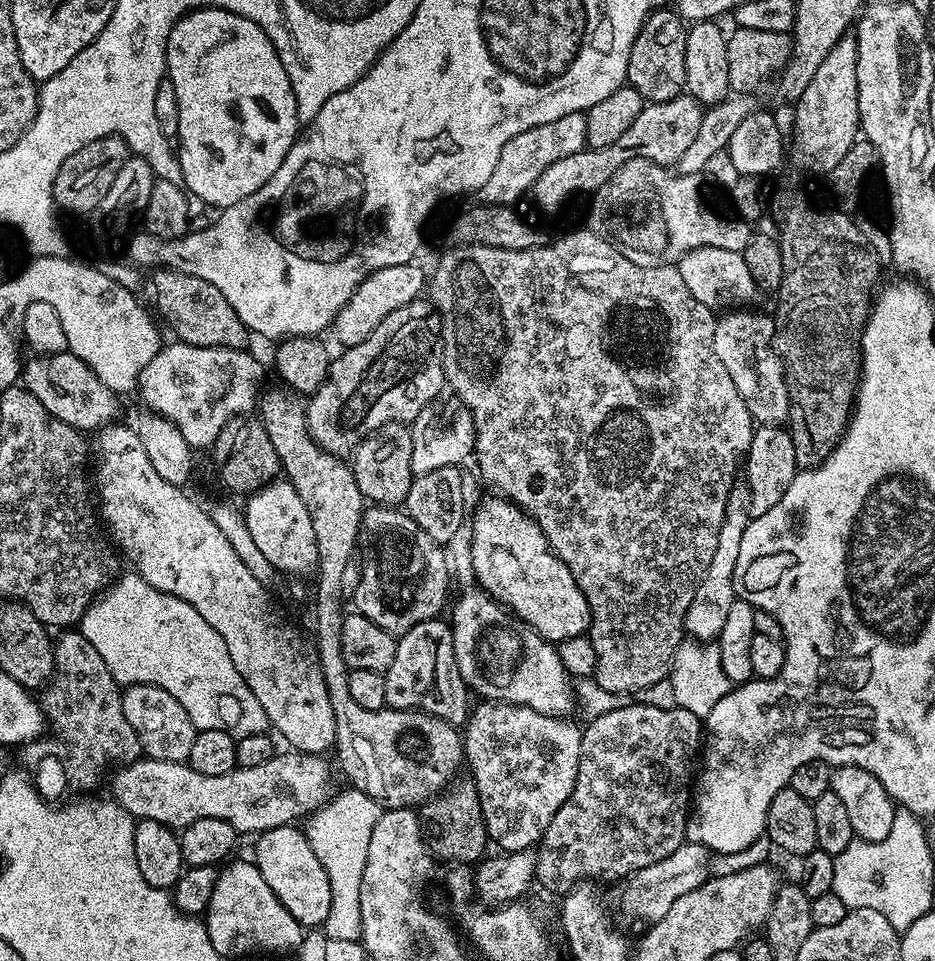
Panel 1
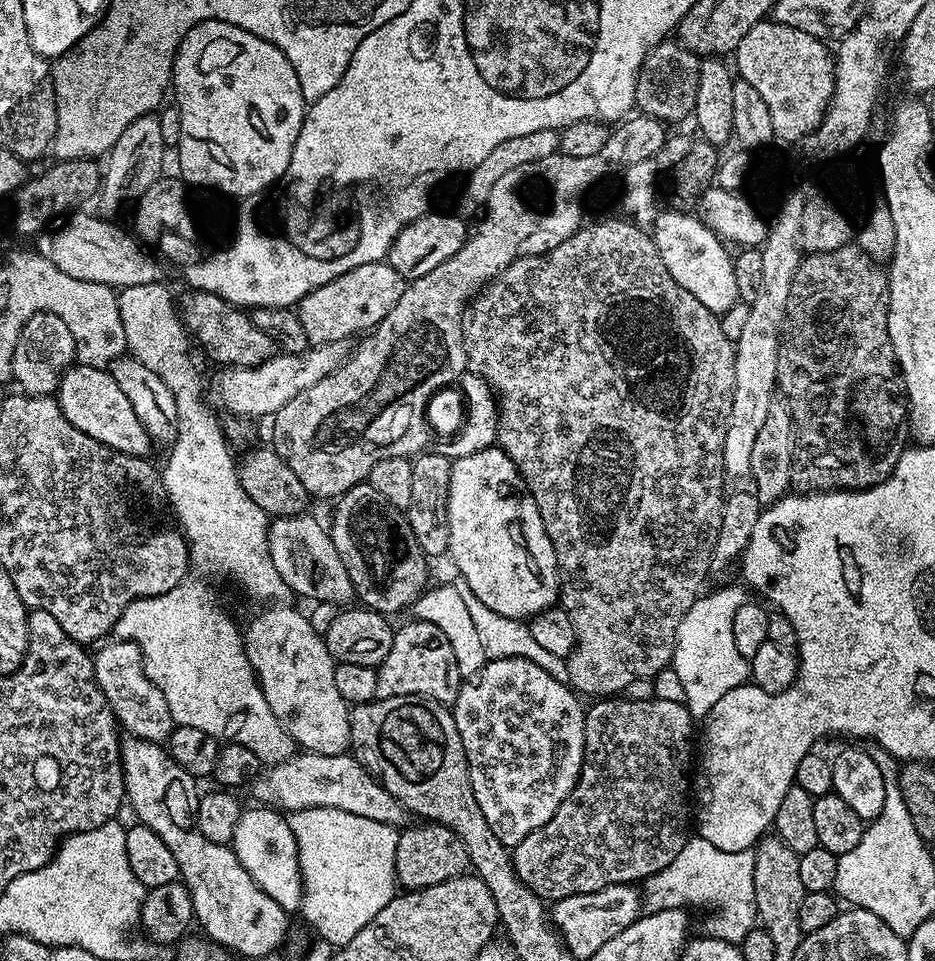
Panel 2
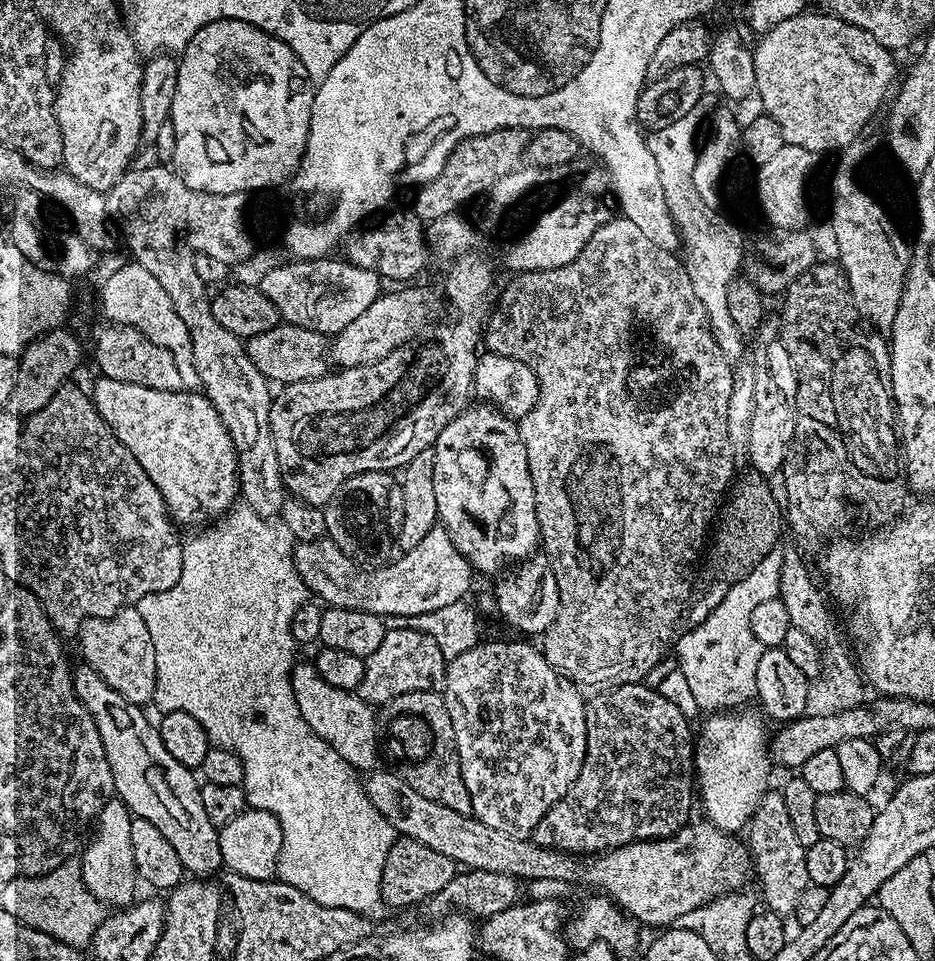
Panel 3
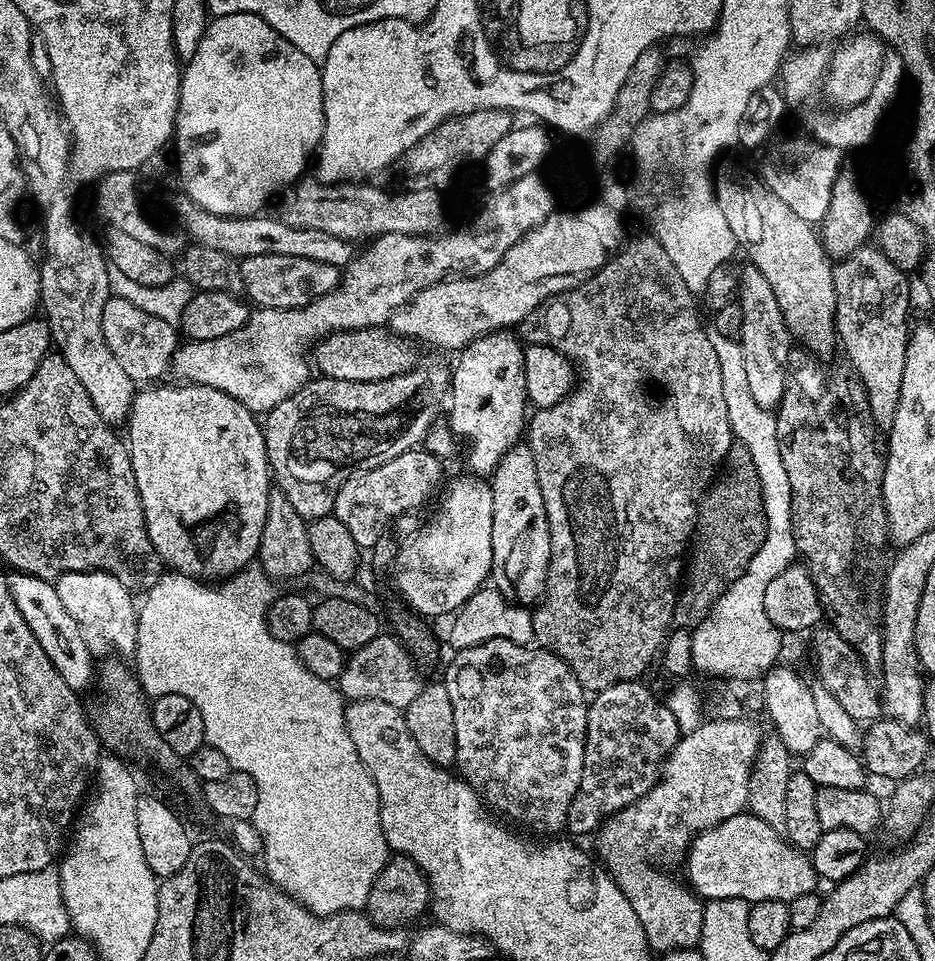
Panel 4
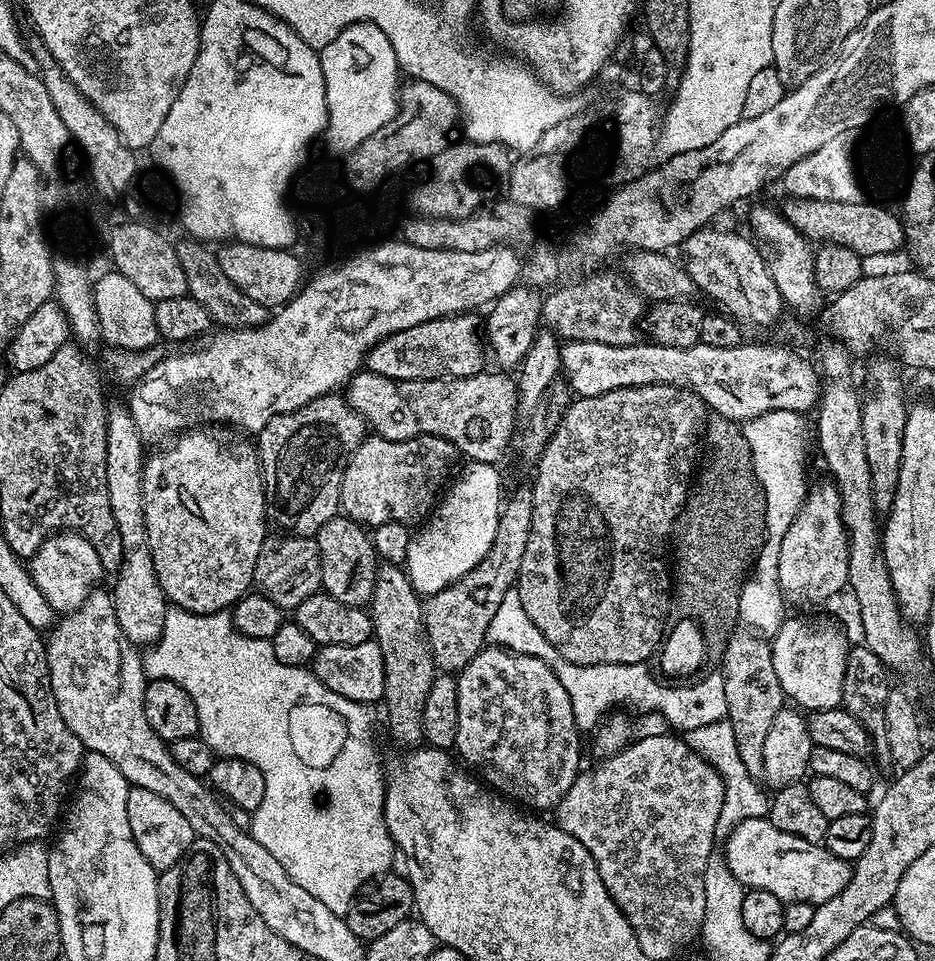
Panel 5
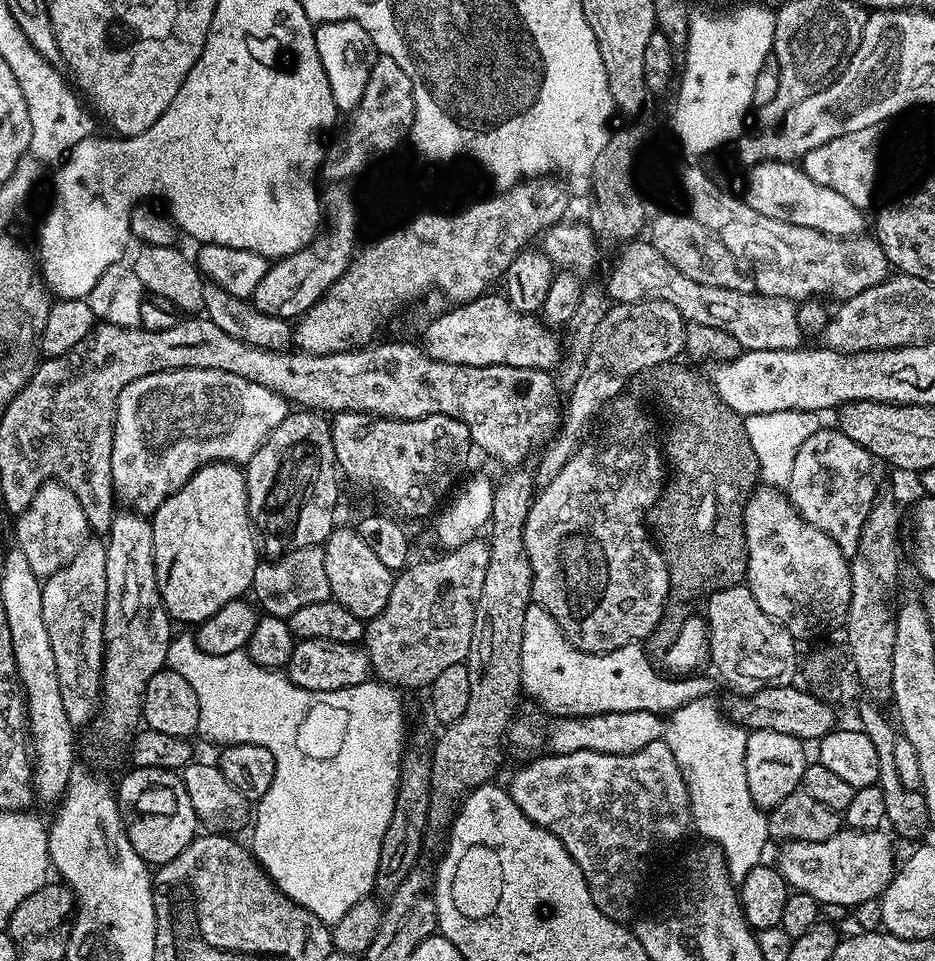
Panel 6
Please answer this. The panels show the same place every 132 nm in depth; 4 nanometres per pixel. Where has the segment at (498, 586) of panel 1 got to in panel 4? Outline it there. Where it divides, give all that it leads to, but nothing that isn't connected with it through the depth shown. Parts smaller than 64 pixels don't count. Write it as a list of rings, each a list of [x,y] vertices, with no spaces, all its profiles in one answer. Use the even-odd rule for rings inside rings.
[[[501,330],[480,336],[467,344],[457,356],[460,357],[456,360],[456,369],[453,367],[450,372],[452,405],[448,408],[446,424],[453,437],[460,439],[461,436],[468,443],[468,468],[472,471],[469,473],[484,478],[496,469],[501,458],[521,439],[526,428],[524,408],[528,404],[528,391],[524,377],[524,348],[511,331]]]

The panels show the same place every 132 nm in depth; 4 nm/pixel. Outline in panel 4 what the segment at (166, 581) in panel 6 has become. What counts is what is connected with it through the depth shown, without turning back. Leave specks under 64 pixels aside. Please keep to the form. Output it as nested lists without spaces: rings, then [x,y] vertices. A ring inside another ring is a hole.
[[[187,382],[173,385],[173,388],[148,386],[137,391],[126,421],[126,447],[132,457],[146,530],[161,561],[167,567],[169,564],[173,573],[216,582],[249,567],[260,551],[270,491],[264,429],[242,402],[222,390],[214,390],[214,386]]]

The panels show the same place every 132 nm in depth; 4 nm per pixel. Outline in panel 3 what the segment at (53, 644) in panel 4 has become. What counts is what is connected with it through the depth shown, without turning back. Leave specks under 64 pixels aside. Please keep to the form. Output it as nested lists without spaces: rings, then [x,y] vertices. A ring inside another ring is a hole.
[[[87,666],[77,667],[72,674],[72,685],[76,697],[86,706],[90,718],[94,718],[94,726],[98,726],[98,738],[102,738],[102,750],[106,750],[106,762],[110,762],[110,774],[115,795],[128,807],[135,818],[146,818],[174,846],[182,861],[185,873],[196,878],[208,878],[221,871],[224,859],[220,849],[220,834],[217,825],[206,818],[206,809],[202,807],[202,794],[198,776],[193,769],[174,762],[166,746],[162,746],[159,727],[148,721],[145,709],[139,704],[130,702],[114,690],[114,686],[106,686],[106,682],[98,673]]]

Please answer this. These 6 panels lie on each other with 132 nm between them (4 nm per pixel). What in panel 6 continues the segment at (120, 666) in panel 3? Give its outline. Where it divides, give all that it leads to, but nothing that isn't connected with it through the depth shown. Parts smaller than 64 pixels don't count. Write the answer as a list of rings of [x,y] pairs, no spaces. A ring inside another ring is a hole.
[[[48,480],[34,494],[30,506],[15,517],[15,547],[26,554],[26,562],[30,562],[30,570],[41,578],[54,575],[62,566],[70,562],[78,554],[78,550],[90,539],[88,519],[82,510],[82,502],[66,486],[57,480]]]

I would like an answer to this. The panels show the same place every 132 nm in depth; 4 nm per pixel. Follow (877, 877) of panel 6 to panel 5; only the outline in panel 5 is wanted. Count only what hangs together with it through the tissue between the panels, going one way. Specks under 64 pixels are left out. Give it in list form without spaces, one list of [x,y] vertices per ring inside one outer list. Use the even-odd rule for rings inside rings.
[[[750,818],[742,822],[726,838],[728,844],[722,859],[745,889],[770,890],[774,898],[785,904],[810,902],[821,904],[834,898],[850,882],[853,865],[847,860],[830,854],[823,843],[811,844],[806,838],[778,830],[767,818]]]

